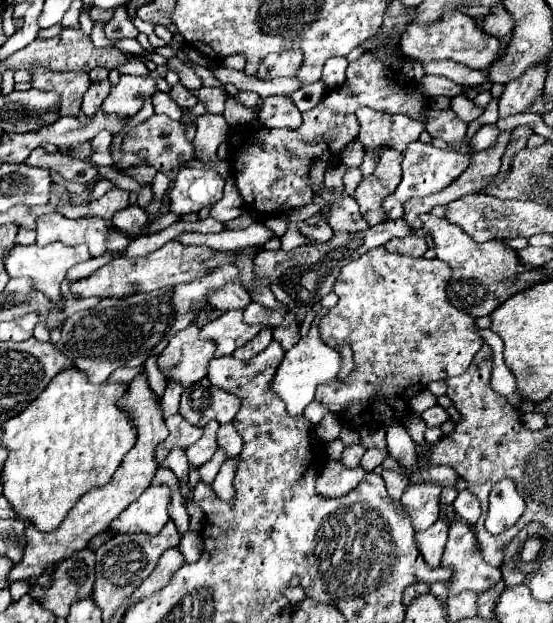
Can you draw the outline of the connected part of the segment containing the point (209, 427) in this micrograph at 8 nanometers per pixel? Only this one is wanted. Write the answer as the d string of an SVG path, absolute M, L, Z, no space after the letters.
M212 420L212 422L208 422L206 426L204 426L204 434L202 434L202 438L194 444L194 446L190 446L188 450L186 450L186 456L188 456L188 462L190 462L190 466L192 468L200 468L202 464L206 464L210 458L212 458L212 454L216 452L216 432L218 432L218 422L216 420Z

